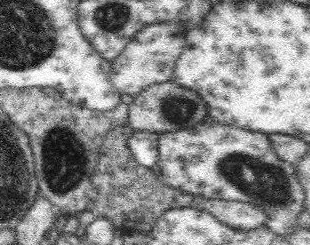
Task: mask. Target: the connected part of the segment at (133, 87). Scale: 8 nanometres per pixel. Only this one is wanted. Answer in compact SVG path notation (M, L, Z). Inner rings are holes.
M154 23L138 31L136 37L111 61L110 80L121 95L136 96L148 87L171 81L178 55L184 47L185 36L179 23Z

